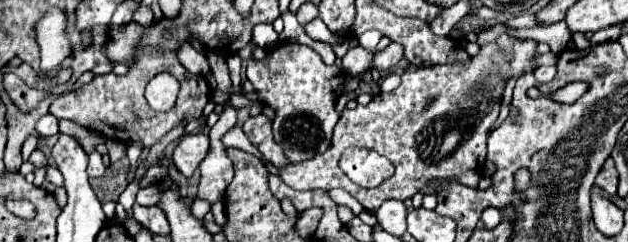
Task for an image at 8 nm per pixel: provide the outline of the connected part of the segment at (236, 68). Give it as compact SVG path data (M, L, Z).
M229 55L227 58L227 64L230 72L230 79L232 81L233 87L241 86L241 69L242 69L242 60L239 59L239 55Z

